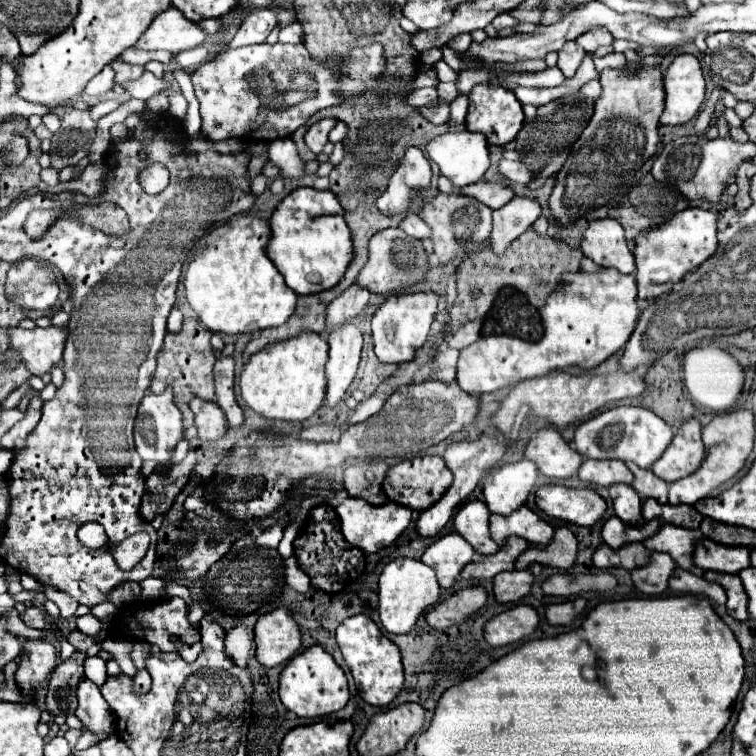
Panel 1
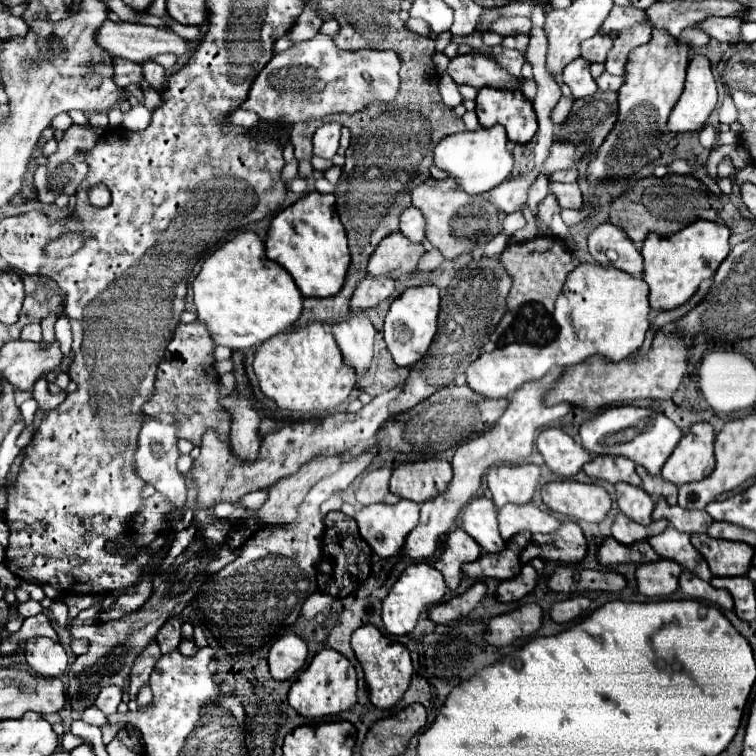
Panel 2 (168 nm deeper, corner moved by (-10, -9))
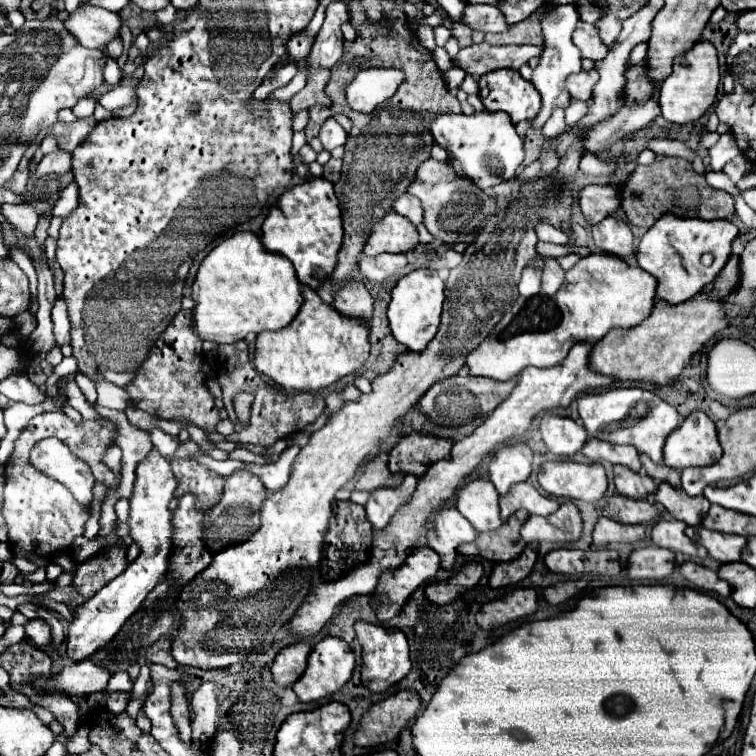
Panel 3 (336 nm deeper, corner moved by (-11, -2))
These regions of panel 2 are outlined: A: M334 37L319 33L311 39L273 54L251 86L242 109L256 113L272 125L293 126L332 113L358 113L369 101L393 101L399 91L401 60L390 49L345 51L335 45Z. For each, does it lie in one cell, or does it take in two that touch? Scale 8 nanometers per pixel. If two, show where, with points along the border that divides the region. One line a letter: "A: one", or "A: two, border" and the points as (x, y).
A: one

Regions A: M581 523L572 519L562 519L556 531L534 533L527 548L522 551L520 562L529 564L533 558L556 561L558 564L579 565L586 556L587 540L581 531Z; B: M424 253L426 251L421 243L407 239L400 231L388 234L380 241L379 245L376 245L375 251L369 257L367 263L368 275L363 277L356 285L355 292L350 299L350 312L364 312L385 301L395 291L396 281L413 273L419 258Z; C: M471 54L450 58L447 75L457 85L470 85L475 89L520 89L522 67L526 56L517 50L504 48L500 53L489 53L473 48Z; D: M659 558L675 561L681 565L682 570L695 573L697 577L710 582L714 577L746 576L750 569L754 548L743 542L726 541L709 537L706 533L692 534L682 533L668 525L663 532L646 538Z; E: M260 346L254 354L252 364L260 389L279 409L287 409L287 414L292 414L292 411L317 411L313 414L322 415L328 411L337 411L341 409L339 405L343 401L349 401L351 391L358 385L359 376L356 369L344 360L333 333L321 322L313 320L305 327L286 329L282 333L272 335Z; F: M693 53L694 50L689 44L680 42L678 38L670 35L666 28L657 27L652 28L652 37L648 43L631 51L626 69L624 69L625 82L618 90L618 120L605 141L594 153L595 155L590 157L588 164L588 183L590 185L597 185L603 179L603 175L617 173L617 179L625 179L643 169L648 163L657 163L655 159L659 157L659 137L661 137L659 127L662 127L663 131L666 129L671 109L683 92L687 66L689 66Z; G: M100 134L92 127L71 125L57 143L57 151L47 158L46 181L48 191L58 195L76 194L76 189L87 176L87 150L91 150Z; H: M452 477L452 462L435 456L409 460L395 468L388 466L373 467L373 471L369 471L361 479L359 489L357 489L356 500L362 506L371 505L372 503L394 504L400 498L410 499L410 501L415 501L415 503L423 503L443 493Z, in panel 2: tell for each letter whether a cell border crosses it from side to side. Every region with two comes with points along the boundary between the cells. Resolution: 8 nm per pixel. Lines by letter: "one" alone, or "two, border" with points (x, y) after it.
A: one
B: two, border (368, 275), (386, 275), (396, 280)
C: two, border (471, 55), (484, 55), (493, 59), (509, 75), (519, 78)
D: two, border (690, 535), (690, 543), (703, 557), (713, 575)
E: one
F: one
G: one
H: two, border (392, 468), (389, 477), (389, 489), (399, 498)

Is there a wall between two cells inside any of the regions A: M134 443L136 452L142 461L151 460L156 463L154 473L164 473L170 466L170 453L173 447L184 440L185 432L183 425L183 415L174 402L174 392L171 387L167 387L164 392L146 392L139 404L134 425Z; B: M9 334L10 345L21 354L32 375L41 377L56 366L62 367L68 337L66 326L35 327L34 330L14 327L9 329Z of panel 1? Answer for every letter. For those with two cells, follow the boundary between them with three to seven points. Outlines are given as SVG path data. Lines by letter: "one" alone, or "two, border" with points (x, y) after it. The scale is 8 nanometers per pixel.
A: one
B: one

